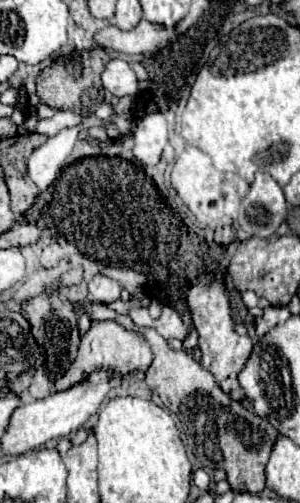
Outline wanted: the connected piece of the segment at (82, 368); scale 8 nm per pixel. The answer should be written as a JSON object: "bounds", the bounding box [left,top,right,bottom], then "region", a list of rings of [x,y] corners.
{"bounds":[53,320,153,392],"region":[[[113,320],[93,322],[89,332],[85,336],[81,336],[77,358],[73,360],[69,370],[63,374],[63,378],[59,382],[55,382],[53,390],[59,392],[65,388],[71,388],[73,384],[79,384],[81,380],[85,380],[85,376],[89,376],[89,372],[93,372],[97,368],[113,368],[117,374],[125,376],[129,372],[145,372],[151,362],[153,362],[153,352],[137,332],[125,330],[123,326],[119,326]]]}

